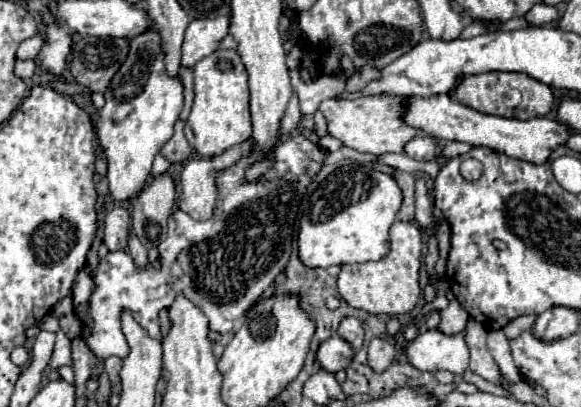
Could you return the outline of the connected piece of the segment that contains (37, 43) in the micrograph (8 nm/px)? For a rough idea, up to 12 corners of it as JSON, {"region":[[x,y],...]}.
{"region":[[34,35],[20,43],[18,59],[36,59],[42,35]]}

